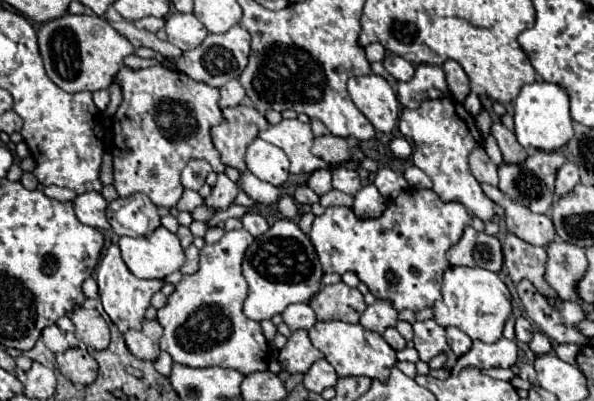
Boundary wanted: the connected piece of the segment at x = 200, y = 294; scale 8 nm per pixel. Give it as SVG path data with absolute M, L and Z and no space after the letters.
M241 228L227 232L215 244L205 244L199 270L183 276L175 292L167 296L167 304L157 310L157 320L165 328L161 350L169 352L173 362L193 368L233 368L245 376L267 370L269 346L261 332L261 324L243 314L247 282L241 274L241 262L251 242L253 236Z

